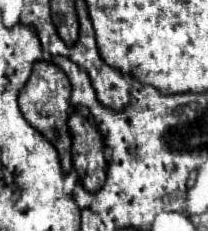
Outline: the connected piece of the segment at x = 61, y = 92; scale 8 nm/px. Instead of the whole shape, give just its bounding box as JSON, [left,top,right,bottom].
[19,61,71,173]

